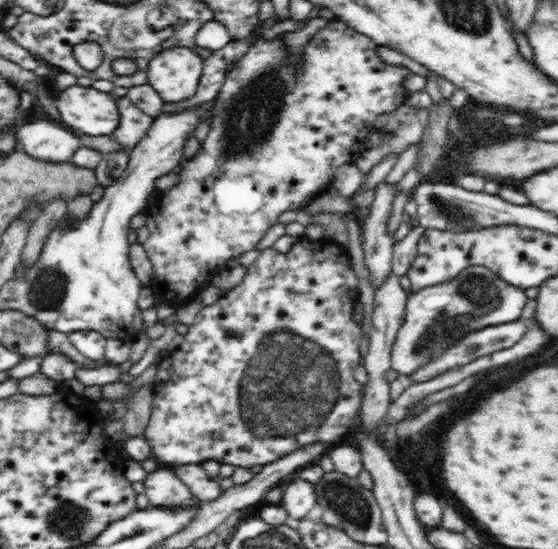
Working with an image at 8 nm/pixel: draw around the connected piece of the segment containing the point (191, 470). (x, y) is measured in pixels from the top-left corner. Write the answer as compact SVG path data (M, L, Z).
M191 464L171 466L170 468L190 488L199 502L210 501L223 492L219 487L218 480L211 480L201 465Z

